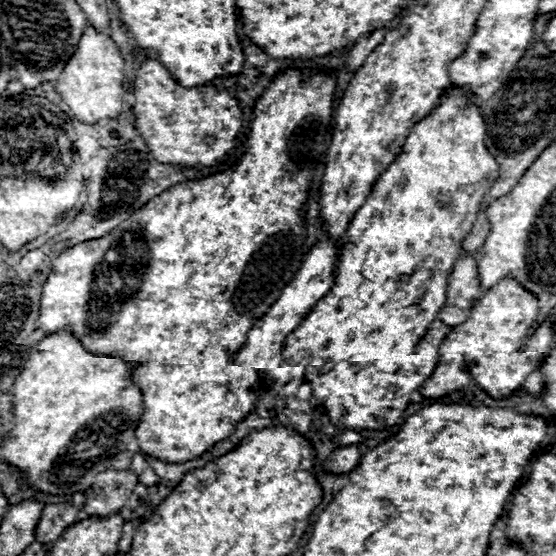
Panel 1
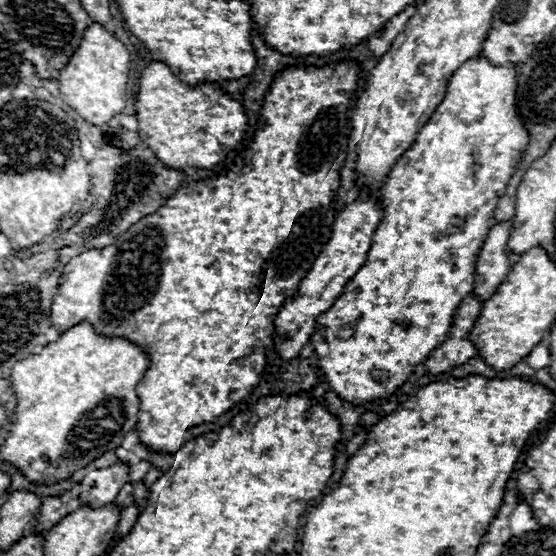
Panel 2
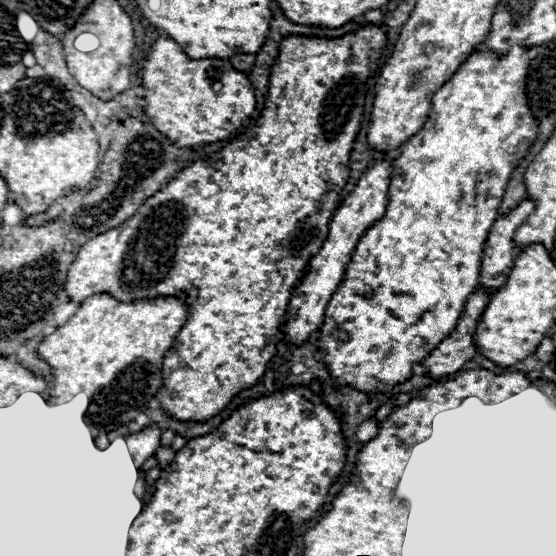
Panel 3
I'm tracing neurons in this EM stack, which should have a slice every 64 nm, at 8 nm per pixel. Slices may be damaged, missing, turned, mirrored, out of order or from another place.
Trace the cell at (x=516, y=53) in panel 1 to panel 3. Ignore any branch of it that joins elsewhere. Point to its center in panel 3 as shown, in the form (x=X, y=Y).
(x=526, y=17)

